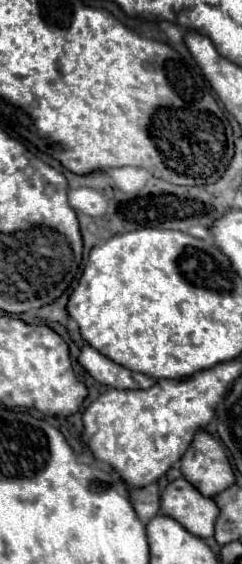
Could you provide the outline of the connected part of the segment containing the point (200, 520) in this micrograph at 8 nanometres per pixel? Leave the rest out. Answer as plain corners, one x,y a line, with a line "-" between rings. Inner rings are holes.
179,477
161,493
161,513
179,521
189,533
207,539
213,537
219,507
213,499
203,497
187,479

